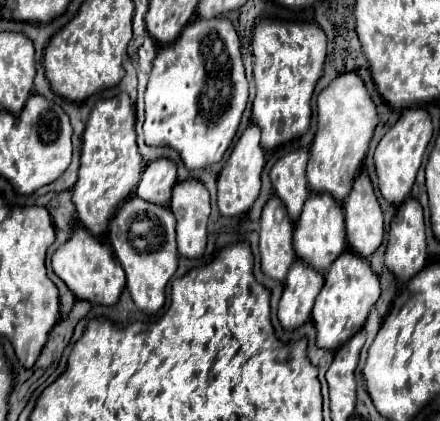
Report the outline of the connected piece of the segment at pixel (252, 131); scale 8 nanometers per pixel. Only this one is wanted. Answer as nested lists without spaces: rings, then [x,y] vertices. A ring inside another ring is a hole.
[[[248,125],[240,139],[236,141],[224,169],[218,175],[218,209],[226,217],[234,217],[250,211],[252,203],[260,193],[260,173],[264,167],[264,149],[260,145],[260,129],[258,125]]]

